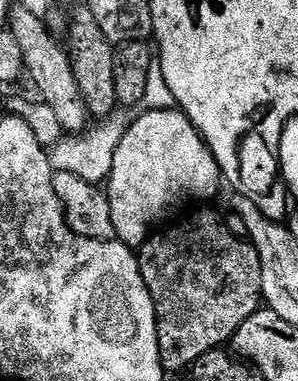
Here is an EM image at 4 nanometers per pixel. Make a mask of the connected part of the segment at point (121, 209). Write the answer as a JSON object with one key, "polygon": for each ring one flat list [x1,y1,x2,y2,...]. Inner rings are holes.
{"polygon":[[176,108,144,110,141,115,120,137,114,168,106,183,116,238,133,248,143,246,150,228,163,223,175,206,212,198,222,186,220,169,210,148,183,112]]}

